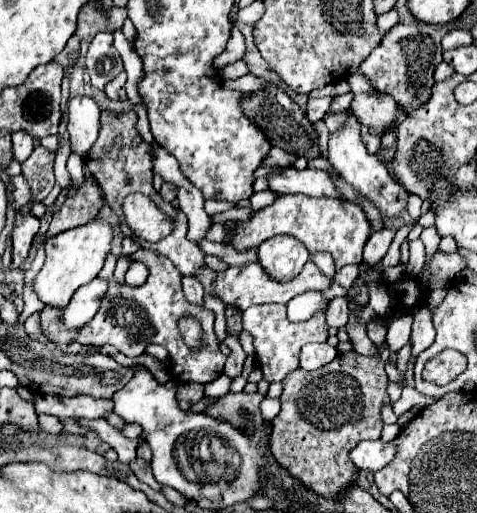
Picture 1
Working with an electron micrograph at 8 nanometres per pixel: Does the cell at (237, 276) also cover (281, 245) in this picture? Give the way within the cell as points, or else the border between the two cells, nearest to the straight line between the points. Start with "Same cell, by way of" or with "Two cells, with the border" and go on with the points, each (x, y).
Two cells, with the border (257, 262), (264, 268), (267, 276), (272, 277), (276, 281), (288, 282), (294, 280), (294, 277), (297, 277), (302, 272), (304, 265), (310, 259)

